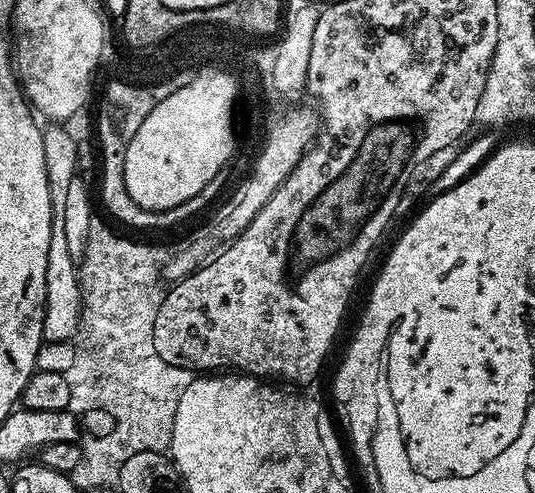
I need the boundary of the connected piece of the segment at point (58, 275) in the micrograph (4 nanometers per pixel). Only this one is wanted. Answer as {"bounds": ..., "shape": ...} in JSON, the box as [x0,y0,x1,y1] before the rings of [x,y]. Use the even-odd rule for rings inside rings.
{"bounds":[44,126,82,341],"shape":[[[49,126],[44,129],[45,161],[47,162],[47,190],[51,190],[51,246],[47,246],[47,290],[45,291],[45,340],[72,341],[81,324],[82,290],[79,279],[79,268],[67,248],[65,212],[71,203],[69,191],[73,188],[73,179],[77,176],[77,144],[64,132],[64,127]]]}

